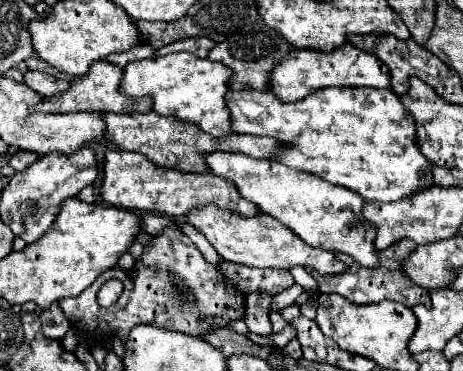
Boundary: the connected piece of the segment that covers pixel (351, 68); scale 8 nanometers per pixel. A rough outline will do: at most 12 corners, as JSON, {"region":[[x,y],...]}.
{"region":[[349,42],[295,50],[275,72],[283,102],[327,86],[391,88],[389,68]]}

